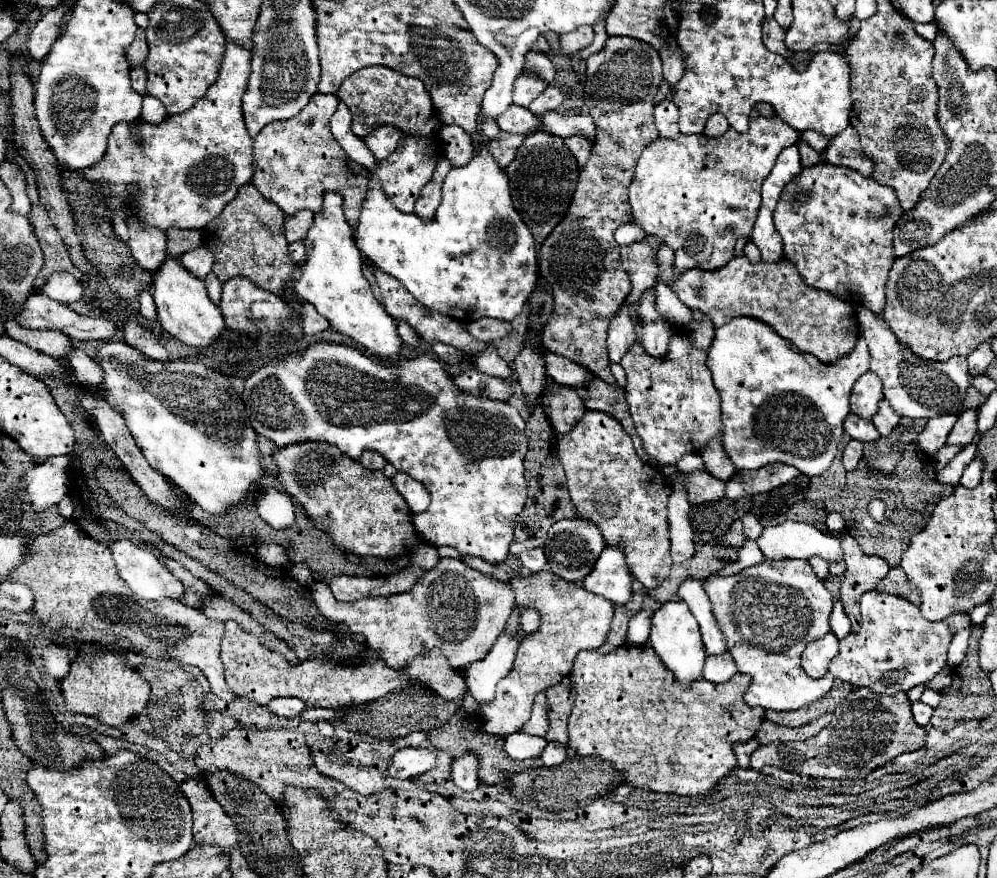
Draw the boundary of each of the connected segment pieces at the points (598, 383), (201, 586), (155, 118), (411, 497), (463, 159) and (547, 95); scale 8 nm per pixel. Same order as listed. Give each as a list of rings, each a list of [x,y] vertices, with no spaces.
[[[593,379],[593,383],[589,383],[589,399],[585,401],[585,407],[587,409],[595,409],[595,411],[605,411],[609,415],[613,415],[615,419],[621,421],[621,425],[625,427],[625,431],[631,435],[633,439],[633,445],[635,445],[635,451],[637,455],[645,461],[645,463],[651,463],[657,467],[657,463],[653,463],[653,459],[649,459],[645,455],[645,451],[641,449],[641,439],[635,431],[635,425],[633,425],[633,419],[627,411],[627,403],[625,403],[625,397],[623,397],[623,389],[617,387],[617,385],[609,385],[601,379]]]
[[[163,559],[163,565],[169,567],[169,571],[181,579],[183,587],[185,587],[185,597],[181,599],[181,603],[193,607],[193,609],[203,609],[203,599],[209,597],[211,589],[197,577],[193,577],[187,569],[183,569],[177,561],[171,561],[171,559]]]
[[[145,95],[145,99],[143,99],[143,115],[141,117],[145,121],[149,121],[149,123],[159,123],[161,119],[167,117],[167,111],[161,105],[159,99],[153,99],[151,95]]]
[[[397,473],[391,481],[393,481],[393,487],[405,497],[413,513],[423,513],[429,507],[429,493],[425,491],[425,487],[421,487],[421,483],[413,481],[405,473]]]
[[[443,125],[439,133],[441,133],[441,139],[443,139],[445,157],[455,167],[469,163],[469,159],[473,157],[473,139],[471,139],[471,135],[465,133],[465,129],[461,129],[457,125]]]
[[[549,85],[549,87],[529,105],[529,109],[531,109],[535,115],[545,115],[545,113],[549,113],[549,111],[555,111],[561,103],[563,103],[563,93],[561,93],[557,87]]]

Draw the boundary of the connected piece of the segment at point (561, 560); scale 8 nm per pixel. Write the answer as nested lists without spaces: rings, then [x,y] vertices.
[[[561,519],[561,521],[551,525],[549,537],[547,537],[543,549],[545,549],[545,555],[547,555],[549,571],[563,577],[565,581],[581,583],[581,579],[585,579],[589,575],[589,571],[593,569],[593,565],[595,565],[599,553],[605,549],[605,545],[607,543],[605,543],[601,531],[597,529],[597,525],[593,521]]]

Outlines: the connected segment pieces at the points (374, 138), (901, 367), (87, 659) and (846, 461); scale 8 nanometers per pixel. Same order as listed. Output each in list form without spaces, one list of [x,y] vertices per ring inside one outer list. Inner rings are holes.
[[[383,125],[383,127],[373,129],[373,135],[367,135],[363,141],[369,147],[369,151],[375,155],[375,159],[381,161],[391,151],[395,151],[397,143],[401,141],[401,129],[391,127],[391,125]]]
[[[857,305],[857,321],[861,337],[865,335],[871,351],[870,370],[879,375],[883,383],[883,395],[897,415],[935,417],[941,413],[961,411],[961,403],[969,387],[969,371],[965,357],[953,357],[945,363],[917,357],[913,351],[909,351],[907,345],[903,345],[895,337],[895,333],[883,319],[879,319],[871,309],[863,305]]]
[[[77,655],[71,663],[69,675],[61,683],[65,707],[69,713],[83,713],[97,721],[119,727],[139,715],[149,701],[149,683],[115,655]]]
[[[849,441],[843,449],[843,467],[847,471],[853,471],[861,459],[863,453],[863,443],[861,441]]]

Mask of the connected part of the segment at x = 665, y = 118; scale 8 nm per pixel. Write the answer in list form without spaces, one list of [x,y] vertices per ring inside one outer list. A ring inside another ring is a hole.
[[[661,101],[655,107],[655,125],[657,125],[661,137],[673,139],[679,135],[677,119],[679,119],[679,109],[671,101]]]

